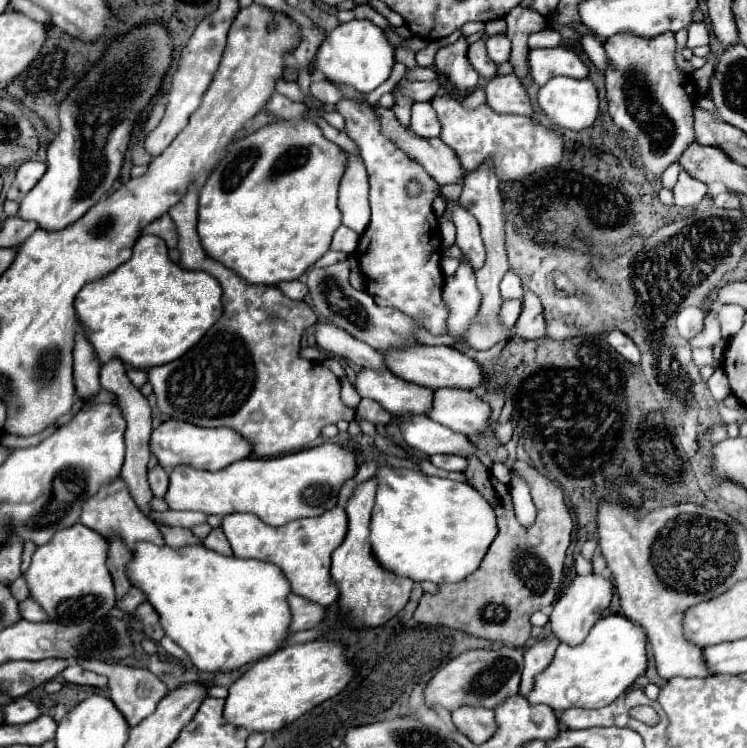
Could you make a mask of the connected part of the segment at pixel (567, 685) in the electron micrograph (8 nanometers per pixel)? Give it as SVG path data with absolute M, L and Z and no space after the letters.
M608 615L602 617L584 643L570 647L560 643L554 655L554 661L546 671L536 677L536 685L528 695L532 705L544 703L554 711L566 711L570 707L582 709L598 709L610 705L622 693L626 693L636 679L648 667L646 653L646 633L642 627L634 625L624 615Z

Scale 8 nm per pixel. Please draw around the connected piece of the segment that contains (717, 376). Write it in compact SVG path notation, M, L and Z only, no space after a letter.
M714 371L714 375L706 381L706 385L708 385L708 389L710 389L710 393L712 393L712 397L714 399L724 399L726 395L730 395L730 387L728 387L728 379L726 379L726 375L722 373L722 371Z

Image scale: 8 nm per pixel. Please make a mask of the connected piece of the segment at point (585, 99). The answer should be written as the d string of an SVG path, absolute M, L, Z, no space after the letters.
M552 77L540 87L538 105L556 127L582 131L598 115L598 91L590 79Z

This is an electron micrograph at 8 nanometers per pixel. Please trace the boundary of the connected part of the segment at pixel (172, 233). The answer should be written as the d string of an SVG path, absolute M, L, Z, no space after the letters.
M162 215L160 219L156 219L150 225L146 225L146 229L142 233L150 233L150 235L156 235L156 237L162 237L168 247L176 247L176 243L178 243L176 227L174 227L174 223L172 223L172 219L168 215Z

